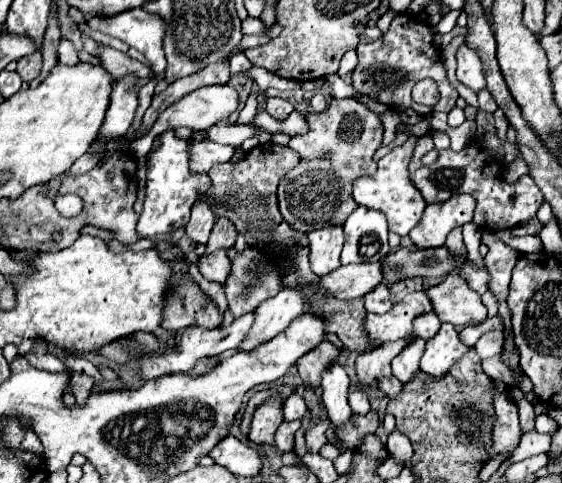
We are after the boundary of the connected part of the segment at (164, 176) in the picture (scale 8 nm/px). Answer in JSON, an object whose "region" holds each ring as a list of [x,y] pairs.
{"region":[[[167,130],[159,136],[161,146],[149,154],[149,172],[147,172],[147,186],[145,186],[145,200],[136,226],[139,239],[151,238],[157,234],[173,232],[187,224],[191,206],[197,200],[199,192],[205,192],[211,186],[209,176],[205,174],[191,174],[189,172],[189,154],[187,154],[187,140],[181,140]]]}

